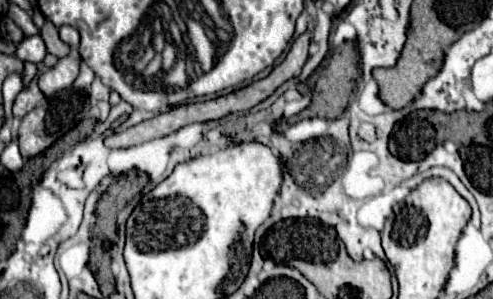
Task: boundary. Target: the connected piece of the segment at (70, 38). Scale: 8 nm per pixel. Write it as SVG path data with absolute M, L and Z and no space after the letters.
M63 25L63 27L59 27L59 35L61 35L61 39L63 39L69 47L73 47L73 49L79 47L79 33L77 33L77 29L73 29L73 27L69 27L69 25Z

